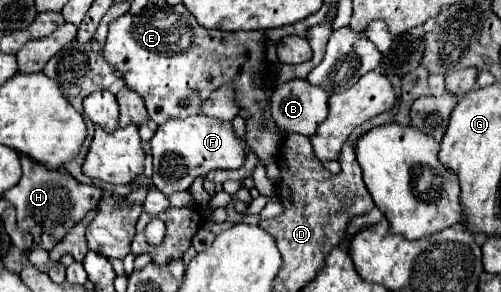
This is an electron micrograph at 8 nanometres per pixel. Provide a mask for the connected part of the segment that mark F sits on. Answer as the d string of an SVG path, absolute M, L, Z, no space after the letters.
M207 115L169 119L159 125L151 139L151 151L155 171L153 183L167 197L177 191L187 191L195 177L203 177L215 169L239 169L245 163L245 147L235 137L231 121L221 121Z

